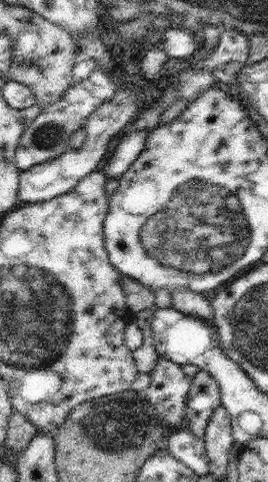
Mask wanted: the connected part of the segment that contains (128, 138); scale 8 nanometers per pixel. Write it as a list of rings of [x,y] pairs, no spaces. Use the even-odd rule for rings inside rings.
[[[129,128],[124,131],[124,135],[119,138],[116,146],[114,146],[112,156],[103,164],[102,171],[107,178],[114,177],[118,179],[120,175],[128,170],[128,167],[142,152],[142,146],[144,146],[150,131],[150,128],[139,131]]]

